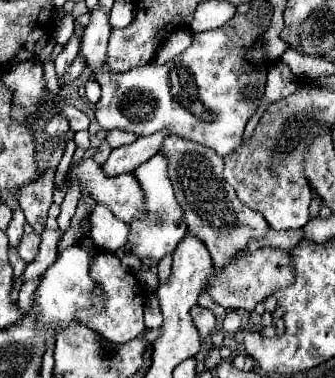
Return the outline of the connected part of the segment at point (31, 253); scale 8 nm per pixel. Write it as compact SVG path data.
M31 233L31 235L23 235L23 241L21 241L21 245L17 247L19 257L21 257L25 263L31 263L31 261L37 257L39 243L41 243L41 237L37 237L35 233Z

